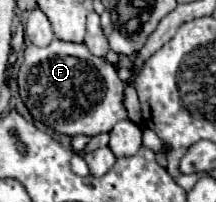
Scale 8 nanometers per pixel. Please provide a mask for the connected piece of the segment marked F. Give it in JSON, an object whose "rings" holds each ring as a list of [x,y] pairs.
{"rings":[[[53,39],[47,47],[37,47],[37,45],[27,45],[25,49],[25,59],[19,69],[19,95],[23,103],[27,105],[29,113],[33,115],[35,121],[43,123],[45,127],[51,127],[55,133],[75,137],[75,135],[99,135],[99,133],[109,133],[117,121],[127,119],[125,111],[125,83],[119,79],[117,69],[107,63],[101,57],[95,57],[85,45],[77,43],[67,43]]]}

